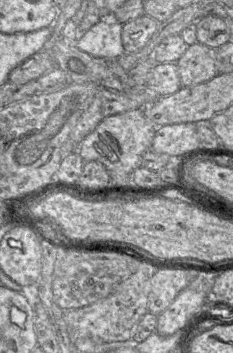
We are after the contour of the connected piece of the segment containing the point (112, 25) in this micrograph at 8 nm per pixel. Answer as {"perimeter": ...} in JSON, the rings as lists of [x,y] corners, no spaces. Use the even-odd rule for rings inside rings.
{"perimeter":[[[101,19],[77,42],[77,47],[98,58],[118,58],[125,53],[122,44],[123,24],[113,19]]]}

